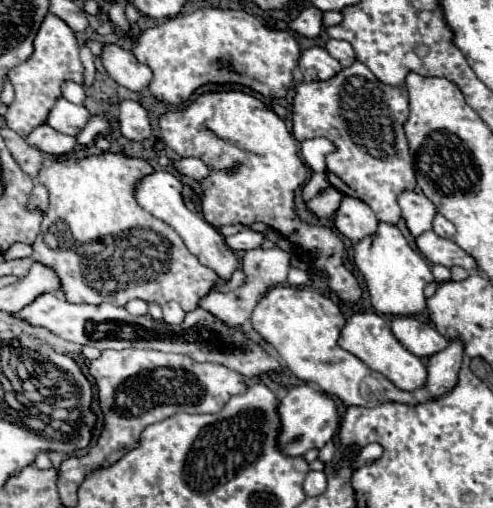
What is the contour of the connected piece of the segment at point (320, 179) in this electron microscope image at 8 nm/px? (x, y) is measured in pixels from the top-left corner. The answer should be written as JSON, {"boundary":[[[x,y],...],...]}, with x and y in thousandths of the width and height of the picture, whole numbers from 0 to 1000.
{"boundary":[[[633,343],[633,350],[621,358],[621,366],[613,370],[617,394],[633,394],[641,382],[649,382],[657,370],[665,370],[669,358],[661,350],[661,343]]]}

